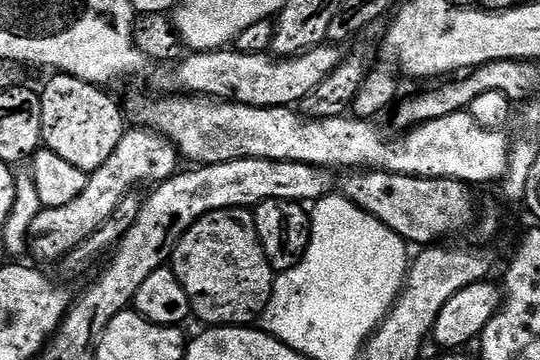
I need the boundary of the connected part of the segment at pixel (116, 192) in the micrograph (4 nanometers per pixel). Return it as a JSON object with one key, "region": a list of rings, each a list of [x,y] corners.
{"region":[[[147,129],[125,130],[122,141],[118,141],[118,149],[97,171],[91,172],[86,190],[82,197],[77,197],[75,201],[70,201],[70,205],[62,205],[62,209],[41,209],[30,221],[28,238],[26,240],[26,251],[29,251],[36,259],[41,259],[44,263],[55,264],[57,261],[66,258],[70,252],[90,233],[94,233],[118,209],[122,197],[133,194],[137,190],[139,183],[147,185],[165,183],[168,178],[176,174],[178,170],[178,152],[173,143],[157,135],[154,131]]]}

